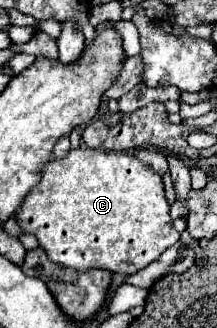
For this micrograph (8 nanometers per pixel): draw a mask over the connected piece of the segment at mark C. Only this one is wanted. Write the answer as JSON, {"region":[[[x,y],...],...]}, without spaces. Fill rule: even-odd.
{"region":[[[89,147],[73,149],[65,159],[49,161],[39,185],[29,191],[21,209],[17,211],[17,221],[23,233],[37,237],[51,261],[81,271],[97,267],[111,273],[131,275],[147,267],[153,259],[157,259],[157,255],[179,239],[173,219],[169,217],[169,203],[161,175],[151,171],[151,167],[139,161],[135,155]]]}

